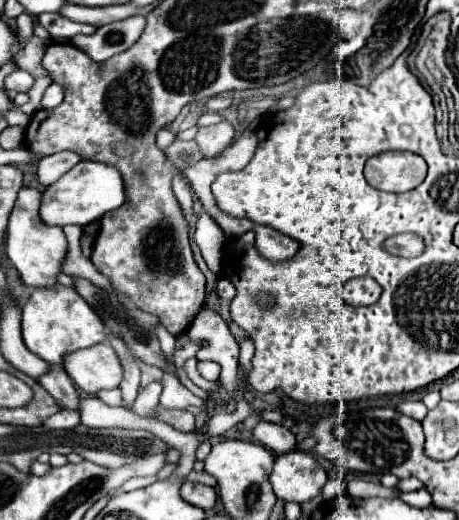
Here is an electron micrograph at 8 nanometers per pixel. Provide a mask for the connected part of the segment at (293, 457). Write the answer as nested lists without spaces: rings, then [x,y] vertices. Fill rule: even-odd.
[[[292,451],[276,457],[270,481],[280,501],[302,503],[320,495],[328,475],[314,455]]]

